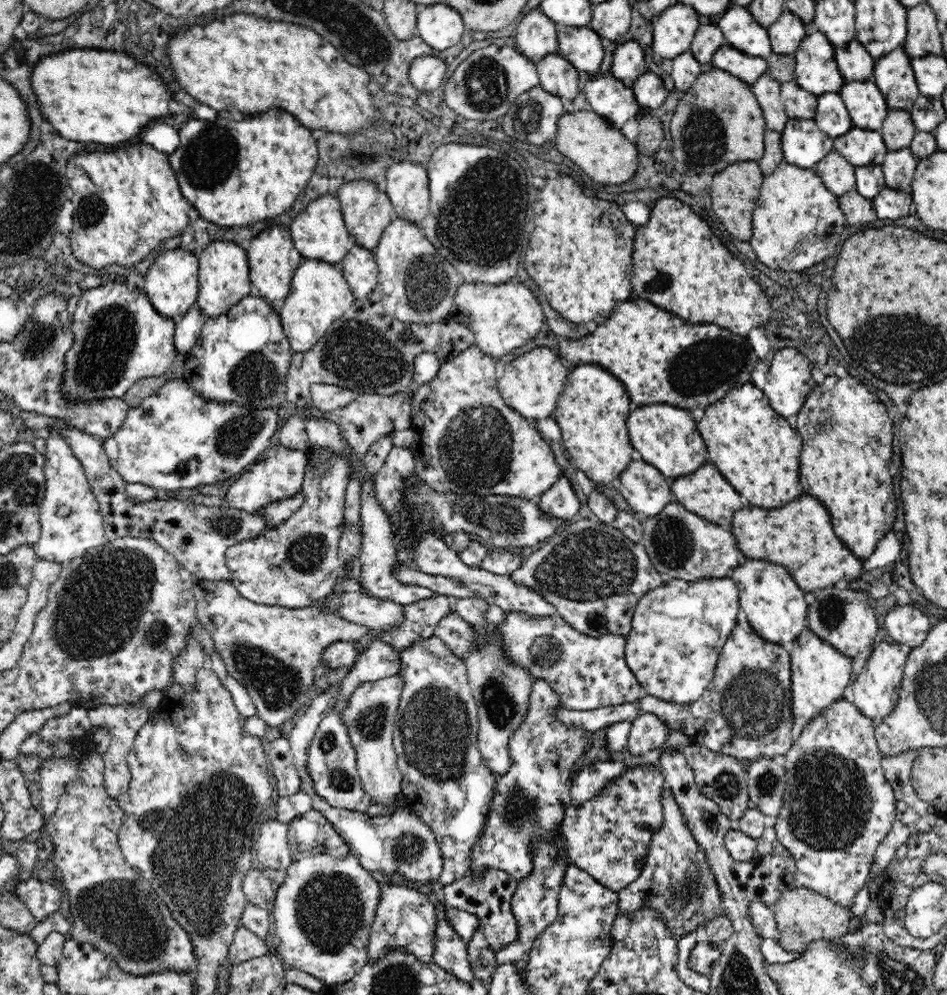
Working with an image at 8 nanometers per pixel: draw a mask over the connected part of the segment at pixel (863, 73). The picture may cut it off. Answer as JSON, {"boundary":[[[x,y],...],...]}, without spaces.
{"boundary":[[[856,40],[835,47],[838,72],[845,83],[864,82],[872,79],[875,61],[864,46]]]}

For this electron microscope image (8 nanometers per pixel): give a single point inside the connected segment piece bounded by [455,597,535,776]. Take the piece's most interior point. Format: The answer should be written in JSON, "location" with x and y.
{"location":[501,688]}

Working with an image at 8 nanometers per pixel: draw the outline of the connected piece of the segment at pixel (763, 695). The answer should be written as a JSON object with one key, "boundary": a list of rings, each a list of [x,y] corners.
{"boundary":[[[740,612],[737,625],[721,648],[711,683],[698,700],[678,704],[646,694],[632,702],[626,702],[626,704],[591,711],[573,711],[562,708],[557,714],[557,719],[563,723],[581,726],[589,732],[594,732],[617,722],[634,720],[643,714],[654,714],[660,718],[660,721],[668,725],[668,729],[678,730],[690,737],[695,744],[704,745],[714,752],[729,754],[738,760],[753,761],[760,757],[780,758],[790,748],[790,732],[794,726],[794,719],[790,715],[790,666],[788,647],[772,644],[762,639],[754,632],[748,619],[746,620],[746,614]]]}

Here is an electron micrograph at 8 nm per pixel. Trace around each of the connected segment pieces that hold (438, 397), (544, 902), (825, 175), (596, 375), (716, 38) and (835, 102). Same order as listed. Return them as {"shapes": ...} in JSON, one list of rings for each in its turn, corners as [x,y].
{"shapes":[[[[475,344],[451,362],[442,363],[434,378],[414,390],[411,430],[417,434],[410,450],[414,455],[416,474],[434,490],[474,494],[502,495],[538,500],[561,476],[560,465],[549,443],[540,437],[532,422],[526,420],[502,398],[497,387],[496,358],[490,357]]],[[[561,823],[557,825],[557,833],[550,839],[539,837],[531,843],[530,857],[532,866],[530,874],[518,881],[514,896],[512,896],[511,908],[516,923],[518,923],[518,938],[495,952],[498,965],[506,965],[509,961],[520,961],[527,956],[533,948],[534,941],[547,929],[558,917],[558,902],[563,878],[567,866],[571,864],[566,852],[566,846],[562,839]]],[[[834,150],[813,167],[815,173],[822,179],[822,184],[837,197],[856,189],[854,168],[855,166],[850,165]]],[[[582,364],[582,366],[570,368],[564,390],[559,396],[559,401],[551,416],[560,428],[567,457],[572,458],[578,470],[582,470],[592,482],[596,483],[596,486],[615,485],[620,474],[632,462],[634,447],[630,443],[627,430],[627,418],[632,409],[630,395],[626,392],[625,386],[608,371],[592,364]]],[[[715,23],[700,25],[693,38],[690,53],[700,66],[712,66],[714,54],[726,44],[724,35]]],[[[839,93],[821,94],[817,98],[814,122],[822,132],[836,138],[846,134],[852,127],[852,120]]]]}

